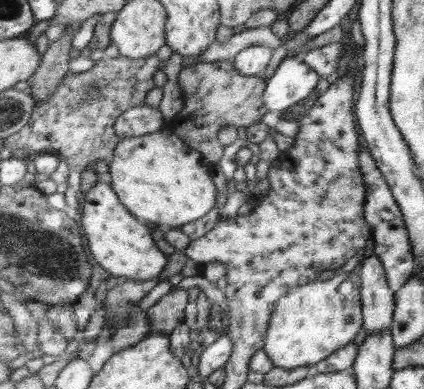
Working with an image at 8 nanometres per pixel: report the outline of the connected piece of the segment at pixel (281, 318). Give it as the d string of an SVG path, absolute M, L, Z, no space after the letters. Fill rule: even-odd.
M335 270L328 280L315 280L293 290L276 303L265 336L263 350L267 351L273 366L297 368L314 365L327 359L333 352L353 343L363 324L363 304L360 296L360 276L351 272ZM351 282L352 292L347 295L339 292L339 284Z

